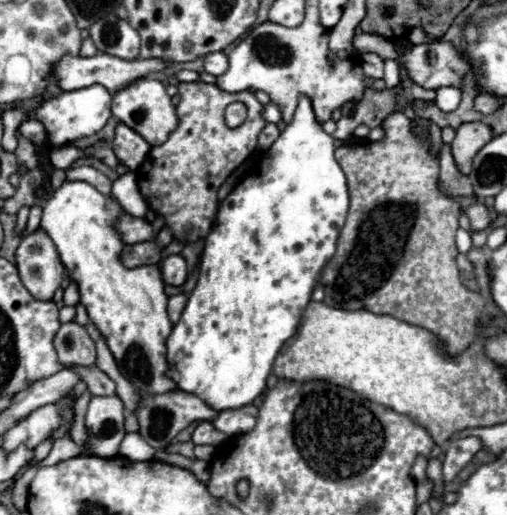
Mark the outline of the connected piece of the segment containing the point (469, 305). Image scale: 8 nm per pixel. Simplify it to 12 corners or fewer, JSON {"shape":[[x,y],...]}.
{"shape":[[404,113],[342,145],[324,303],[476,341],[432,143]]}

